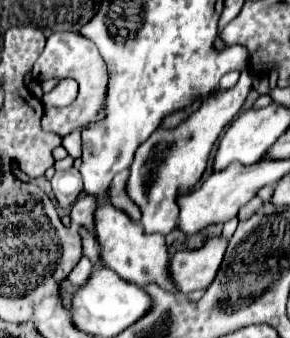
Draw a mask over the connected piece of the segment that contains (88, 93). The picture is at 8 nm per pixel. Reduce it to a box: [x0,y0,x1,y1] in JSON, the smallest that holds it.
[35,32,107,136]

